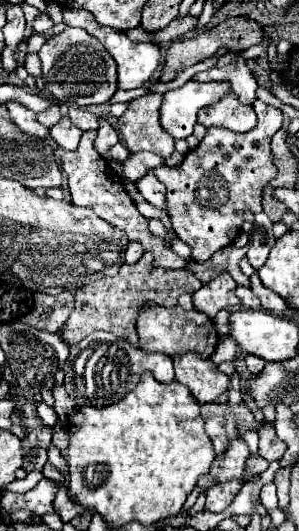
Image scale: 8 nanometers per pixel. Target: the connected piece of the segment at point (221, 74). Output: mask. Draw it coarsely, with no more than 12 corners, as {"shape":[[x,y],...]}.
{"shape":[[244,61],[196,73],[196,81],[230,81],[242,103],[254,105],[258,83]]}

